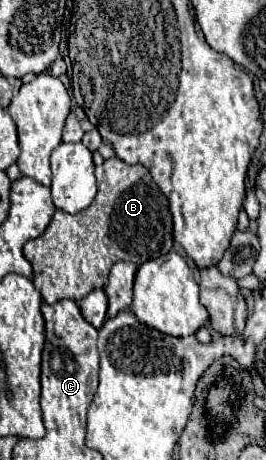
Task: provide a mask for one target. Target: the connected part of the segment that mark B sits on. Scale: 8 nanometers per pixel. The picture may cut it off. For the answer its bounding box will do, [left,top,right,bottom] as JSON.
[23,158,173,304]

